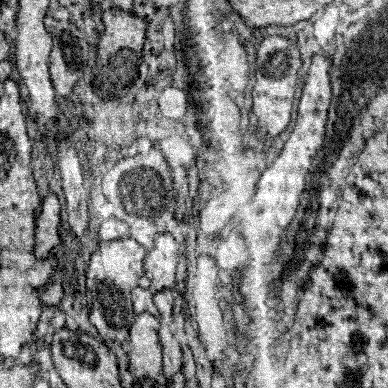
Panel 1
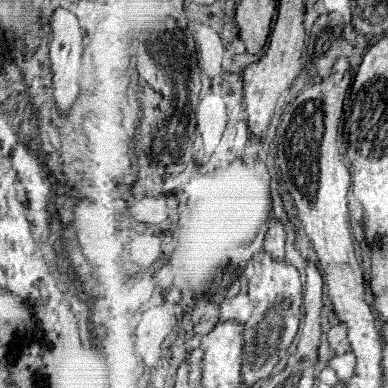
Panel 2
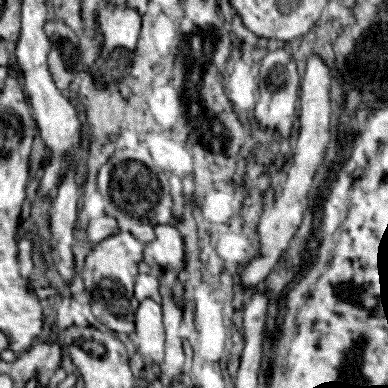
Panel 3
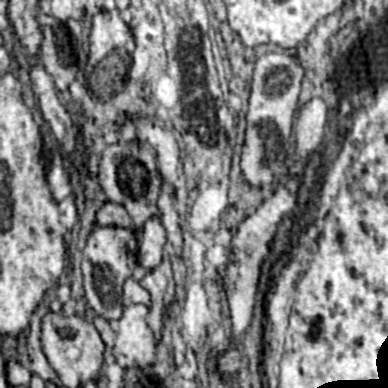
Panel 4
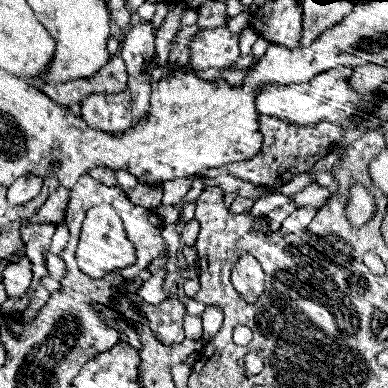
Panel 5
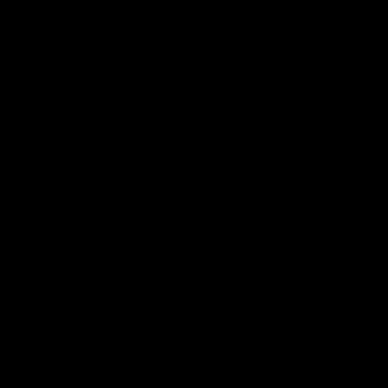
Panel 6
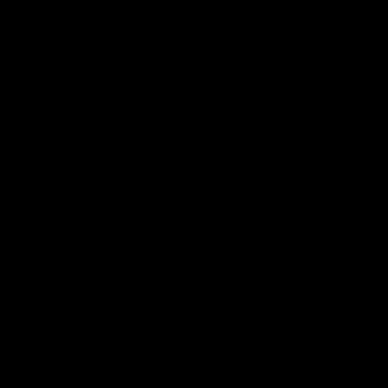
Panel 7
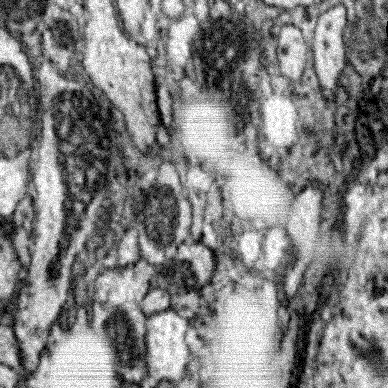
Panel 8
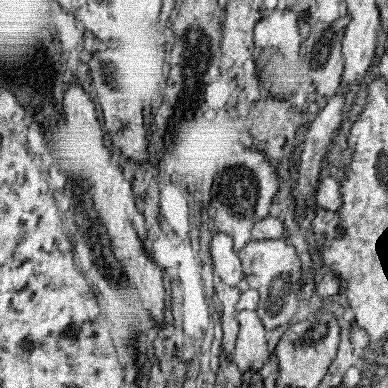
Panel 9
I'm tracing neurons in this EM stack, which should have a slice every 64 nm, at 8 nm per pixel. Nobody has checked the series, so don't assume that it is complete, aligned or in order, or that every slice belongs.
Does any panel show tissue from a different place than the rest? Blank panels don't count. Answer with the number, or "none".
5

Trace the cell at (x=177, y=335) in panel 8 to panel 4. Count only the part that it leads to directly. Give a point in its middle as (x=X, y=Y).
(x=136, y=346)

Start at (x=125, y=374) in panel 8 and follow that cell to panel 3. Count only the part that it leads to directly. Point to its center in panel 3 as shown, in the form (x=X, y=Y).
(x=111, y=268)

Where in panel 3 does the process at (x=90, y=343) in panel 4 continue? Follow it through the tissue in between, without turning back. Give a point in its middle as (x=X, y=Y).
(x=112, y=373)

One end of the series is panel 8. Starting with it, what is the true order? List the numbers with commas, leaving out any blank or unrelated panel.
8, 2, 3, 1, 9, 4

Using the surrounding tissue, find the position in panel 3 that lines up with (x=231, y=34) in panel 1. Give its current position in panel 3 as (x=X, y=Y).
(x=236, y=52)

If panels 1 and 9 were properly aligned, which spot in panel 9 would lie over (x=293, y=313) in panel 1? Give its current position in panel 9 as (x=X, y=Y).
(x=102, y=323)

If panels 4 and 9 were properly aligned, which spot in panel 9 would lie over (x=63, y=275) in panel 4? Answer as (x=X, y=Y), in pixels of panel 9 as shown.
(x=321, y=273)

